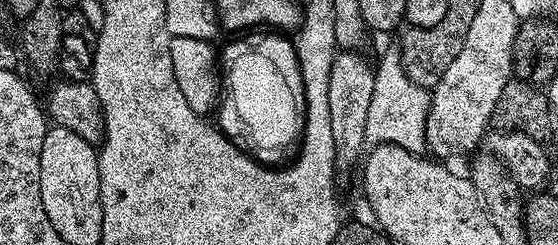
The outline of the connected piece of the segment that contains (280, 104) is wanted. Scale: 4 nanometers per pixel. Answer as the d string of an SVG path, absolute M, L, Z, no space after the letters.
M258 30L234 38L220 52L217 127L241 152L267 166L282 166L293 161L306 135L306 91L298 50L293 39L285 40L282 36L285 35L274 30Z

